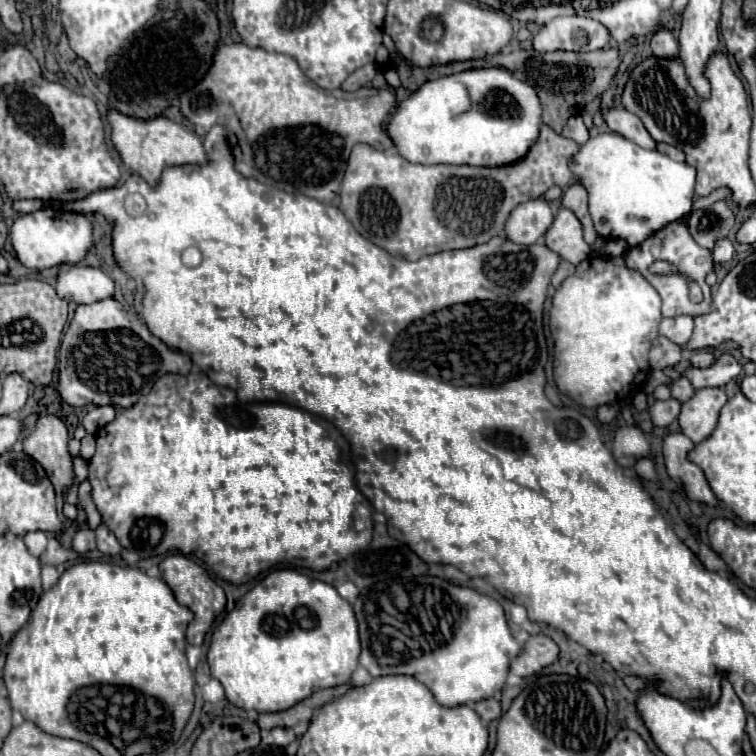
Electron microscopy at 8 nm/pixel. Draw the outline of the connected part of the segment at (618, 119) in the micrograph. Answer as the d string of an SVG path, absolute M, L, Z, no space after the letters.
M625 108L603 110L603 118L605 118L607 126L611 128L611 132L617 132L617 134L625 136L627 140L631 140L643 148L649 148L649 150L653 150L657 146L657 142L645 130L643 122L635 114L627 112Z

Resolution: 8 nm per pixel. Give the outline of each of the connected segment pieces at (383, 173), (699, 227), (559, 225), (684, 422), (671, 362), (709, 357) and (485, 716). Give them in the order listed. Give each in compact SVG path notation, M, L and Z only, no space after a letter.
M541 124L539 138L531 146L529 154L513 164L495 166L495 168L477 168L477 166L451 166L451 164L411 164L401 158L397 152L381 152L369 144L357 144L349 156L347 170L341 182L341 212L351 220L355 230L387 250L393 258L419 260L421 256L437 254L443 250L471 248L475 244L485 244L493 236L503 232L505 220L511 210L527 200L541 198L551 186L569 186L573 184L573 174L569 170L569 158L577 152L577 142L557 134L547 124Z
M725 200L711 204L705 210L697 210L689 216L689 232L693 240L703 248L713 248L715 240L725 238L733 228L733 212Z
M565 208L557 210L551 228L545 232L545 244L571 264L579 264L591 254L589 244L583 240L581 222Z
M701 388L689 398L689 402L681 404L679 428L681 432L699 444L705 440L717 426L719 410L727 402L727 394L721 388Z
M659 336L659 338L653 340L649 358L651 358L653 370L665 370L669 366L675 366L681 360L681 346L677 346L675 342L669 342L667 338Z
M697 350L691 356L691 366L695 368L709 368L713 362L715 362L715 356L709 350Z
M489 698L489 700L481 700L477 704L473 704L475 712L481 716L481 720L485 722L491 722L491 720L497 720L501 716L501 704L499 700L495 698Z

